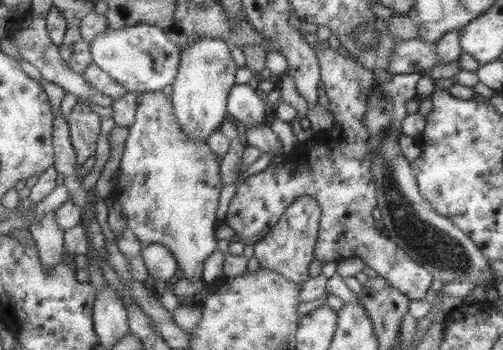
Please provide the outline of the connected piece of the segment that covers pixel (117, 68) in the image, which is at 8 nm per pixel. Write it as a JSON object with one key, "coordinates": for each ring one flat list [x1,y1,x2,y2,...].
{"coordinates":[[138,22,122,29,106,28,89,44,92,63,128,92,158,92,174,81,181,48,171,43,157,27]]}

